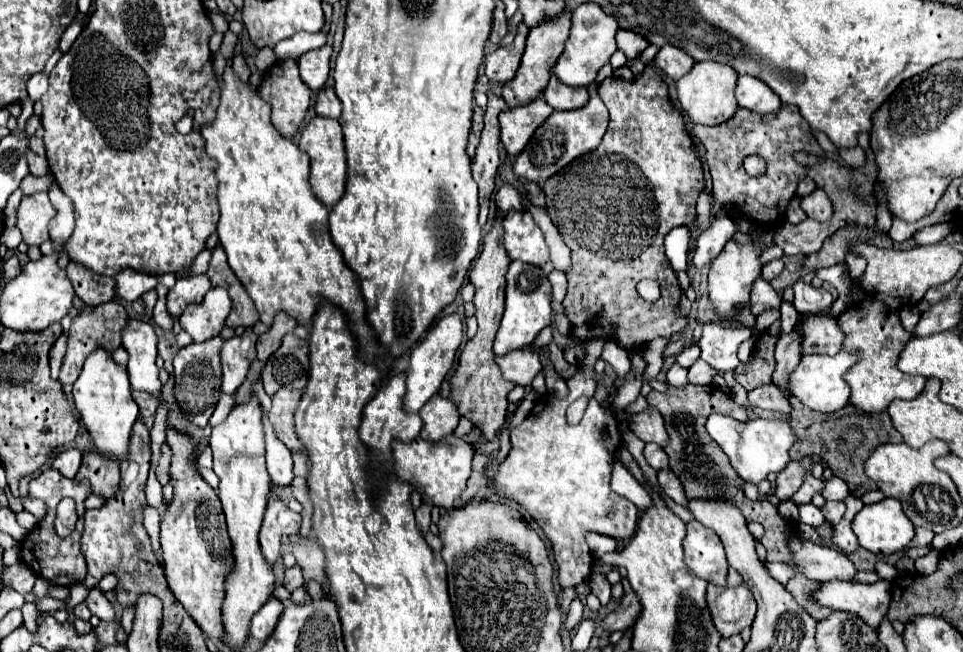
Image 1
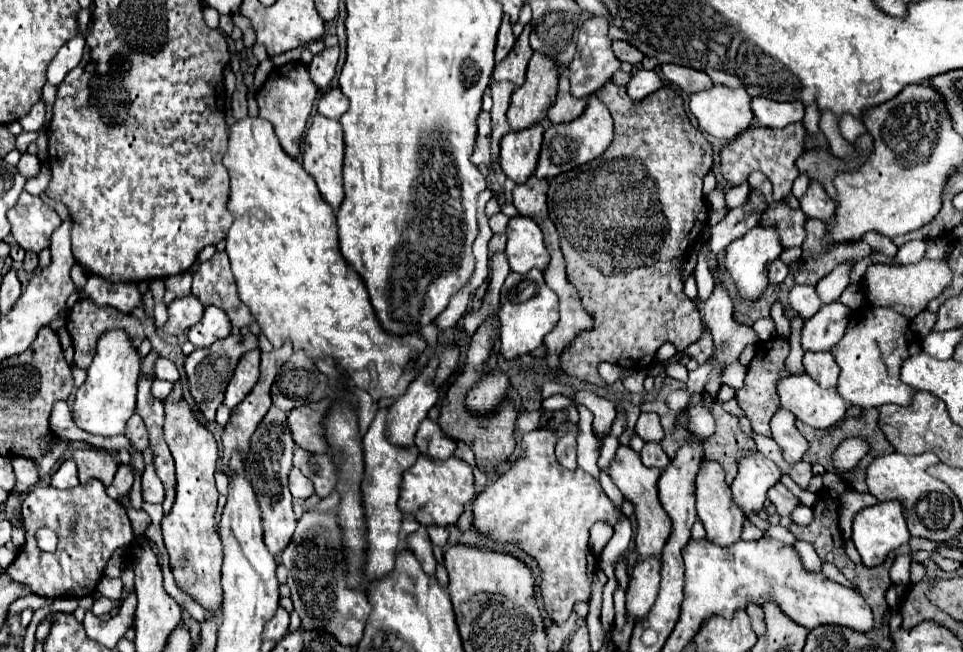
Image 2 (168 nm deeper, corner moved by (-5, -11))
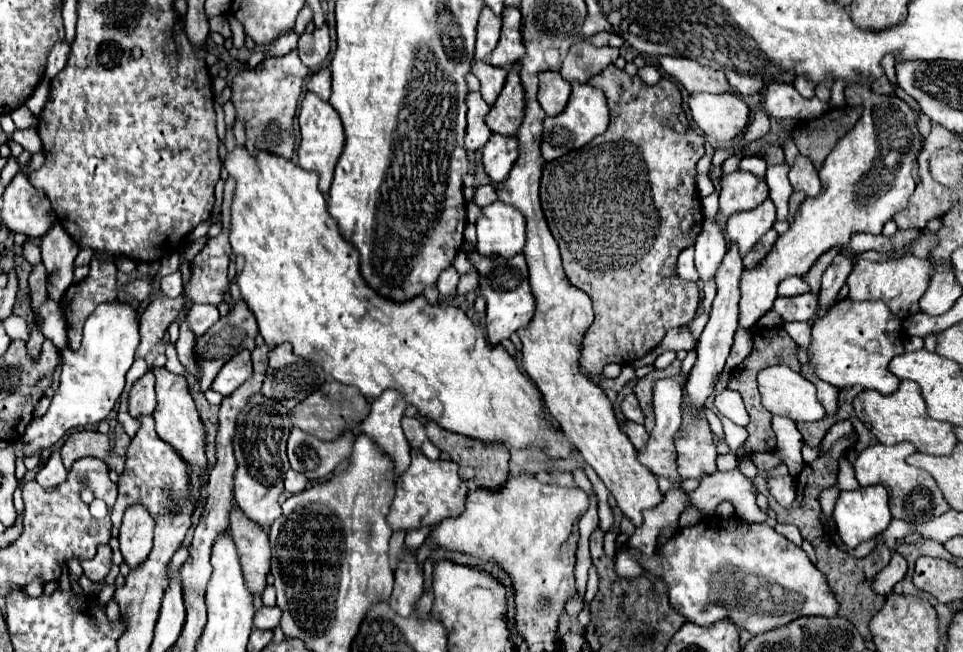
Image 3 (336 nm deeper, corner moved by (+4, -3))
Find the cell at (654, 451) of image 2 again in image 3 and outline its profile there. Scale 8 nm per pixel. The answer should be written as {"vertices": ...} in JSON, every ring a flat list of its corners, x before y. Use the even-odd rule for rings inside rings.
{"vertices":[[626,420,626,422,624,422,624,432,626,432,626,436,630,438,630,442,634,444,634,448,644,446,644,442,648,440,648,432,644,430,642,424,636,424,636,422]]}

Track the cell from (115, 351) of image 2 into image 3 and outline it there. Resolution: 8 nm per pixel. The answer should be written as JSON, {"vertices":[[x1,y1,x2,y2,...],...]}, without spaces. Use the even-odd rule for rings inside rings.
{"vertices":[[104,302,100,304,84,324,84,338,78,350,64,348,60,386,52,398,48,412,40,418,32,418,22,434,22,456,34,456,42,450,52,448,68,430,98,424,114,408,116,400,124,390,124,376,134,362,134,354,140,344,138,312,126,302]]}

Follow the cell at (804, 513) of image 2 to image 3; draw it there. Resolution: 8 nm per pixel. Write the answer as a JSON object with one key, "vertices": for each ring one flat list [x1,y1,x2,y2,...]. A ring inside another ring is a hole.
{"vertices":[[778,476,778,478,768,478,768,492,776,498,778,504,782,506,790,506,796,498,796,486,794,486,794,478,792,476]]}

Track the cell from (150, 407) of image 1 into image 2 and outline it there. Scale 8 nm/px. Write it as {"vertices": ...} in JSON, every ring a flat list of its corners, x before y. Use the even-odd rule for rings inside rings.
{"vertices":[[133,414,133,418,129,418,129,434,125,434,125,436,141,452,149,446,149,432,147,432,147,426,145,426,145,422,143,422,143,418,139,414]]}

